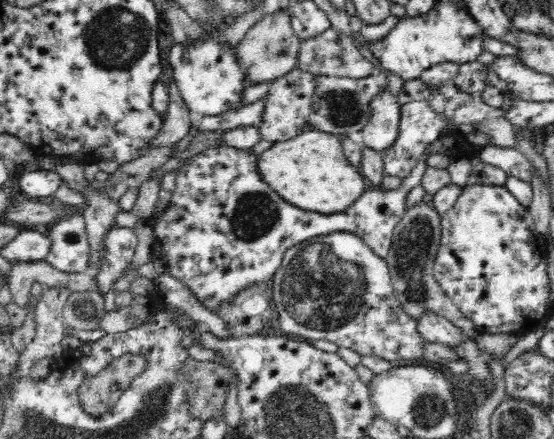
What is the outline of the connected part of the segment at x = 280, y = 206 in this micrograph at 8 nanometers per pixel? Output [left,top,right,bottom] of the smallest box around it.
[148,134,458,314]

